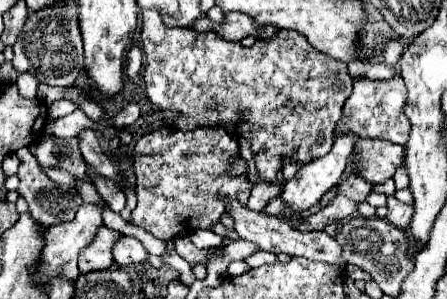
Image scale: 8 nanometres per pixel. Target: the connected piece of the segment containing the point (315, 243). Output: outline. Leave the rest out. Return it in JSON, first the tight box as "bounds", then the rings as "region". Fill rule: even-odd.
{"bounds":[226,200,346,270],"region":[[[230,200],[226,204],[226,212],[234,218],[234,230],[240,234],[240,238],[258,244],[266,252],[274,252],[274,254],[286,252],[290,256],[302,256],[302,258],[318,260],[318,262],[326,262],[326,264],[338,264],[342,270],[346,270],[346,260],[342,260],[342,246],[324,232],[316,232],[316,230],[314,232],[300,232],[292,224],[288,224],[286,220],[252,212],[236,200]]]}

